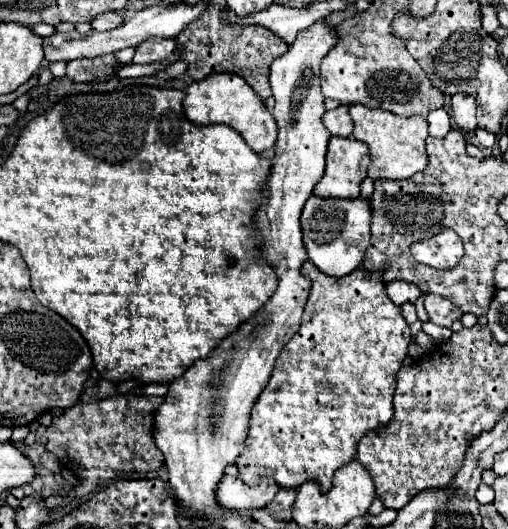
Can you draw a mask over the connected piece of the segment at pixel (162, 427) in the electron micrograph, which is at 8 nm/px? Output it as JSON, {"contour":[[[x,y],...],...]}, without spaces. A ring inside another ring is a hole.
{"contour":[[[328,18],[316,20],[314,26],[302,30],[296,40],[288,46],[288,52],[278,56],[270,66],[270,86],[272,96],[276,100],[276,106],[272,110],[274,120],[278,122],[278,140],[276,140],[276,154],[272,158],[272,170],[264,188],[264,204],[258,210],[256,216],[256,228],[262,234],[262,252],[268,260],[268,264],[278,274],[278,288],[272,294],[270,302],[262,306],[252,318],[240,324],[238,330],[234,330],[230,336],[226,336],[216,350],[212,350],[210,356],[194,362],[182,378],[174,380],[170,384],[170,390],[164,398],[164,404],[156,410],[156,428],[154,428],[154,440],[160,452],[164,454],[164,464],[170,474],[170,486],[186,510],[196,512],[224,512],[214,500],[216,486],[220,478],[224,476],[224,468],[228,464],[234,464],[234,460],[240,456],[244,448],[244,440],[248,434],[248,418],[252,404],[264,390],[274,362],[284,348],[284,344],[294,336],[298,330],[298,324],[302,322],[304,304],[308,300],[308,292],[312,282],[300,274],[300,266],[306,262],[306,250],[302,244],[302,230],[300,230],[300,214],[304,208],[304,202],[312,196],[314,186],[324,176],[324,156],[330,140],[330,132],[322,124],[322,116],[326,112],[324,96],[320,92],[320,62],[330,52],[330,48],[338,42],[338,34]]]}

